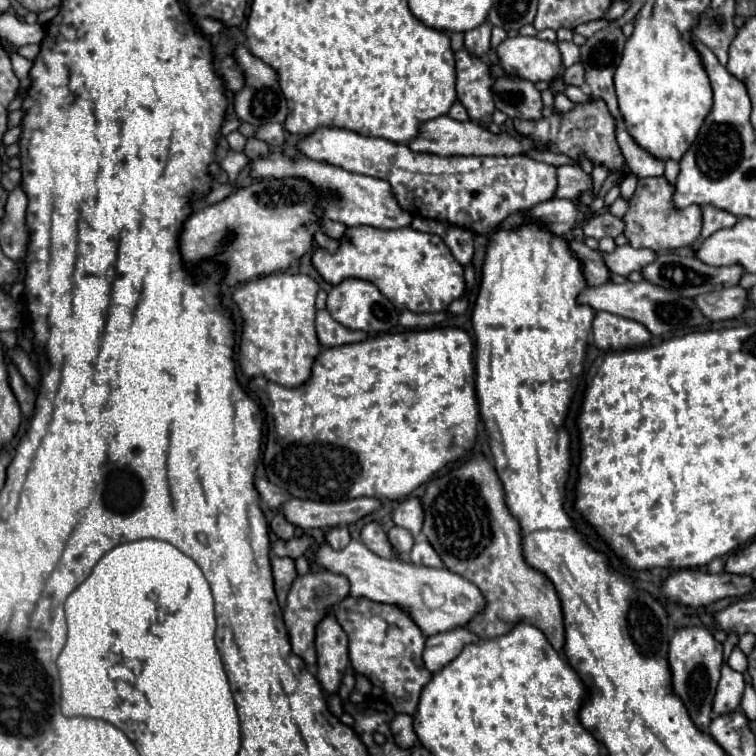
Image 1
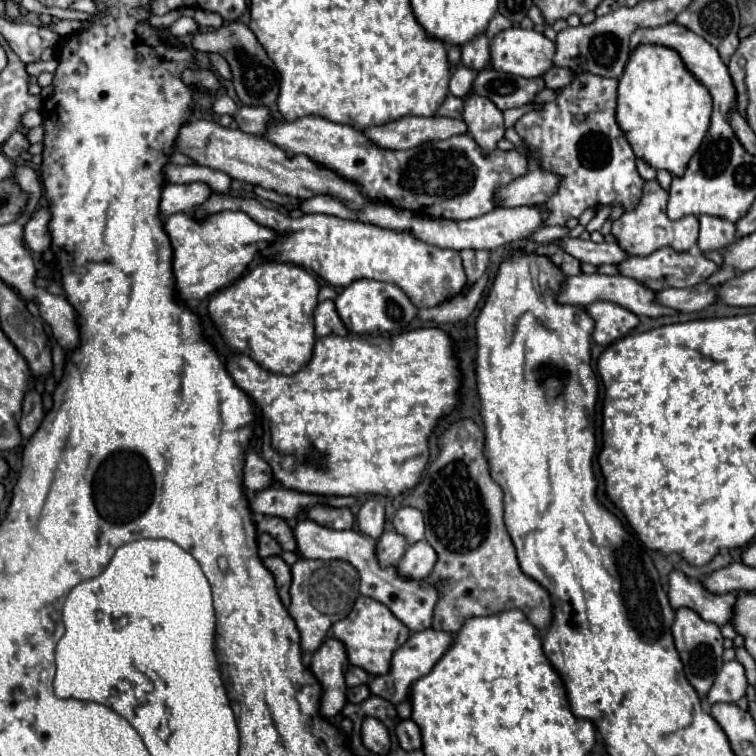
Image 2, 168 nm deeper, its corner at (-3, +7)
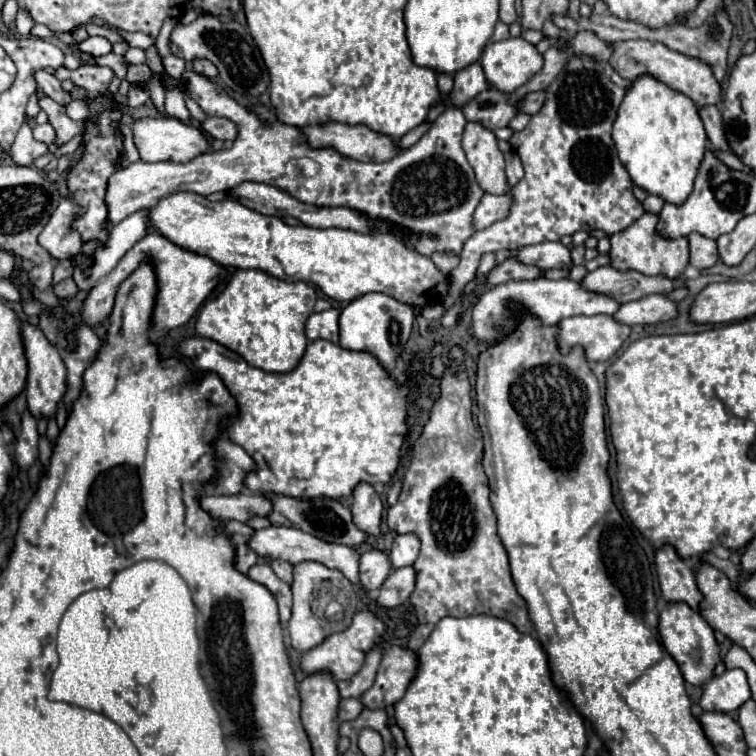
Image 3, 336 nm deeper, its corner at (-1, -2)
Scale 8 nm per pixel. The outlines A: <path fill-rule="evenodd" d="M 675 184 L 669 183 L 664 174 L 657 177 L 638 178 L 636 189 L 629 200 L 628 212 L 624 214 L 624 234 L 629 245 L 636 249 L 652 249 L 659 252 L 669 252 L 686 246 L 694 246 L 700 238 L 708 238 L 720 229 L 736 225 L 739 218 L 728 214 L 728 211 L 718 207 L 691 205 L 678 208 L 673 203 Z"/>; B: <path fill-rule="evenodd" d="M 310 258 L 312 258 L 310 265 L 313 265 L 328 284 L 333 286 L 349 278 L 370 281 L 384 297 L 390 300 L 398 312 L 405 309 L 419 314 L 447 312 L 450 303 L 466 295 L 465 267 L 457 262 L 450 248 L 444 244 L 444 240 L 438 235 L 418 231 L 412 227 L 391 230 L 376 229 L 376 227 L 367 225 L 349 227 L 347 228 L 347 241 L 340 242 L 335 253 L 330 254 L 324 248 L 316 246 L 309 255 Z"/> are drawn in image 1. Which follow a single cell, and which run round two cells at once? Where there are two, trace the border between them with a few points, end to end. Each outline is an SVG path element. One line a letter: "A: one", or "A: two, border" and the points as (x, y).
A: two, border (701, 206), (702, 222), (701, 237)
B: one

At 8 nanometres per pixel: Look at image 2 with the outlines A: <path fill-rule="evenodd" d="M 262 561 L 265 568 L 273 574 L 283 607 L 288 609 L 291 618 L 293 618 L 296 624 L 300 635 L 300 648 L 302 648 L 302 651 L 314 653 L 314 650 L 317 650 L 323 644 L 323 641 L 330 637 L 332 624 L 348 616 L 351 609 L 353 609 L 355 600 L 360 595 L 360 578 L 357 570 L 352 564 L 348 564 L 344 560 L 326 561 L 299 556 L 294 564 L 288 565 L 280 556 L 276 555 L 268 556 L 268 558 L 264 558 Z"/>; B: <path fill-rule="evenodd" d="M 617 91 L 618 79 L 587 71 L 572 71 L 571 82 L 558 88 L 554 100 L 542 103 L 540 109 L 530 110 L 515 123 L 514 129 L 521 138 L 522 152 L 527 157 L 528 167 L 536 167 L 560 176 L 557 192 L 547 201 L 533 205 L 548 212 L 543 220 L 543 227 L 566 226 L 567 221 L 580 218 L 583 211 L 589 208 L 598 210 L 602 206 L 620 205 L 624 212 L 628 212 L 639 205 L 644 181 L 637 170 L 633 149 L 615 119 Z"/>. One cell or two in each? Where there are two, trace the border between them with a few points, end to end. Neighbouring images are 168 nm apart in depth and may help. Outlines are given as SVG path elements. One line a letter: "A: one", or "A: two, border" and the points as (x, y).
A: two, border (290, 565), (291, 582), (288, 589), (288, 608)
B: one

